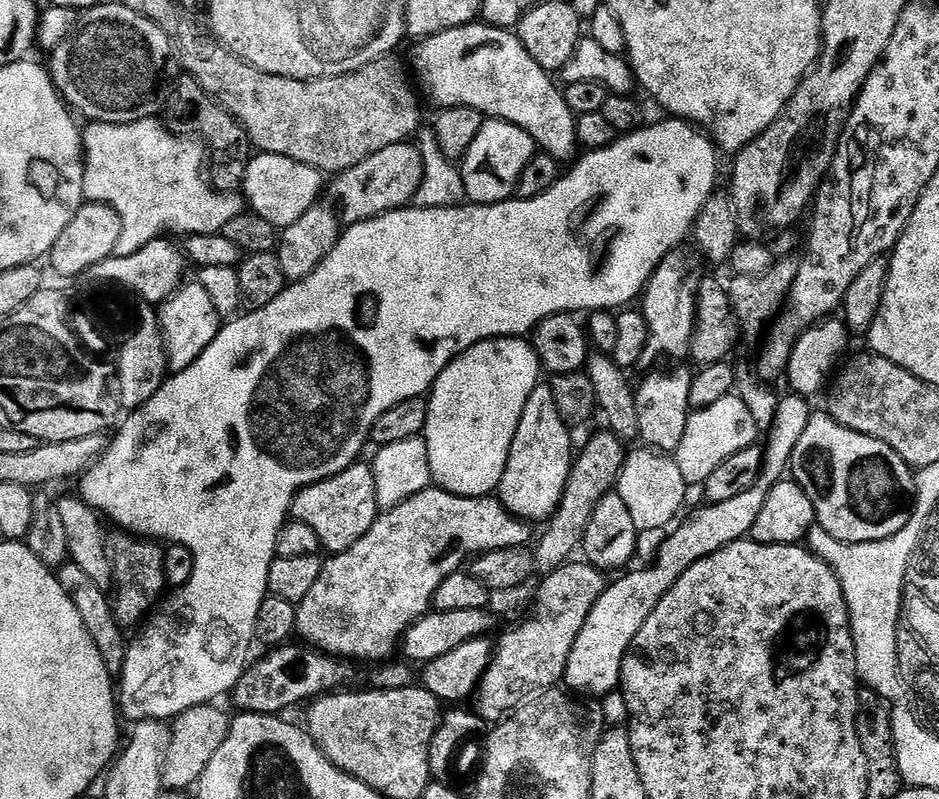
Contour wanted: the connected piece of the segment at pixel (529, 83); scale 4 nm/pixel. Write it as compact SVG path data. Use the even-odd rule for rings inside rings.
M480 23L437 32L417 43L411 67L419 87L428 91L437 109L473 108L485 117L505 120L531 134L547 155L571 161L578 149L578 117L570 110L563 91L556 89L555 79L534 62L515 31Z

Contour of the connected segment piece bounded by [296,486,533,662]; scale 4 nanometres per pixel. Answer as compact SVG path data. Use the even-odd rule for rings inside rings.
M426 487L414 494L414 498L381 511L374 526L370 526L366 535L358 538L350 550L329 555L324 560L318 582L314 582L310 594L296 605L299 639L329 656L353 662L387 661L395 648L397 651L409 626L421 616L428 615L438 586L442 586L450 574L461 571L469 558L475 558L482 552L525 547L529 543L527 540L533 539L528 528L531 527L525 521L513 516L499 499L492 496L459 496L450 494L445 488Z

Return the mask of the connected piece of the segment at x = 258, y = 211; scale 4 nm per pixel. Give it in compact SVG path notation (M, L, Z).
M260 152L253 155L242 172L242 196L247 207L255 215L266 218L266 222L273 224L277 230L294 226L294 222L298 222L306 210L317 207L319 200L316 199L323 188L325 191L325 173L314 166L294 162L294 158L282 158L282 154Z

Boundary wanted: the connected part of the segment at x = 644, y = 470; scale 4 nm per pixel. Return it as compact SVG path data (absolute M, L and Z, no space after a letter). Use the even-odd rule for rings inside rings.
M647 446L625 455L623 469L617 480L616 491L630 509L630 518L638 532L656 532L660 528L671 527L681 515L687 492L690 486L682 477L675 457L667 453L657 452Z

